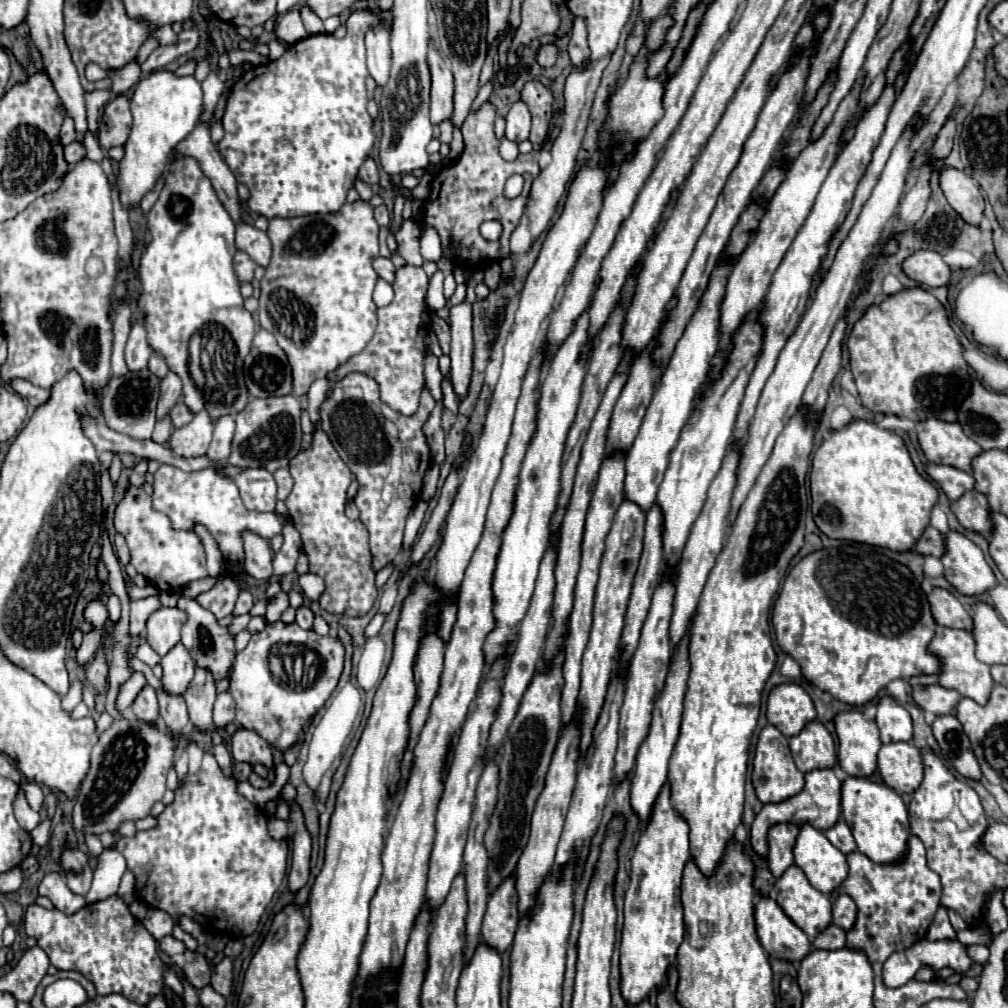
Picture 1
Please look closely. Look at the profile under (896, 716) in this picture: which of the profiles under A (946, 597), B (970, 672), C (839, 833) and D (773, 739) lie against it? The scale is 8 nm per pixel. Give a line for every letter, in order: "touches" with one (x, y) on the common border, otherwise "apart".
A: apart
B: apart
C: apart
D: apart

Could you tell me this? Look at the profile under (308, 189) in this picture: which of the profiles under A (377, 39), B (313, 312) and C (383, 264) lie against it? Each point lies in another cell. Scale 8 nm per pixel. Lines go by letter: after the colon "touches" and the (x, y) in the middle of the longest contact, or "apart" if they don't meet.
A: touches (364, 44)
B: touches (307, 215)
C: apart

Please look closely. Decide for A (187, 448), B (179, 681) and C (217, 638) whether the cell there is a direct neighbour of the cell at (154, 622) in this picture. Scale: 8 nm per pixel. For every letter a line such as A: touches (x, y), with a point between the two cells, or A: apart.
A: apart
B: touches (170, 648)
C: touches (183, 623)

